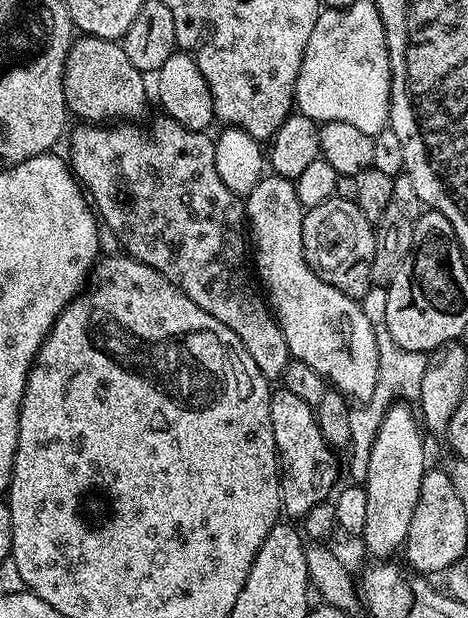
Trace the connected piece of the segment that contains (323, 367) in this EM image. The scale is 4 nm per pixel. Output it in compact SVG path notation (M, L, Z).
M268 174L261 178L258 186L246 197L246 224L250 229L251 243L252 240L256 243L254 264L255 267L256 264L260 267L267 303L286 338L288 355L291 359L306 362L306 366L318 370L318 374L349 401L371 401L380 373L375 325L370 322L370 318L366 318L359 299L342 294L342 290L330 286L330 282L321 278L306 262L302 246L304 213L305 209L301 208L298 202L295 183L275 174Z

